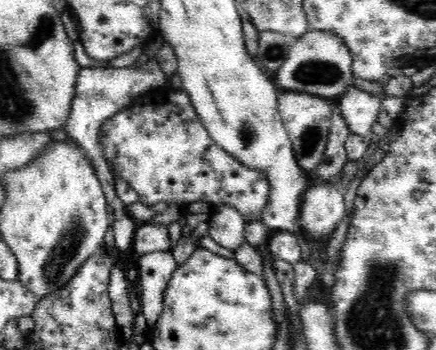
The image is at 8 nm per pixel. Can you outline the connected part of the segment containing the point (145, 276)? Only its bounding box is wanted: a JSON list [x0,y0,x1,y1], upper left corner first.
[137,250,178,329]

